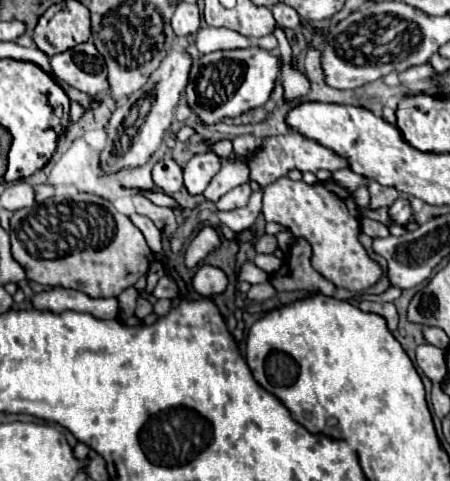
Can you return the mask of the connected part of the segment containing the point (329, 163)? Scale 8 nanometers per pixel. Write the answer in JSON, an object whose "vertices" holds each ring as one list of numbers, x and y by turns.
{"vertices":[[296,131,286,133,286,135,276,135,276,137,264,137,262,143,260,143,260,147,258,147,258,151,254,153,254,157,248,159,250,181,256,181,260,187,272,185,274,181,278,181,280,177,286,177,294,169,298,169,302,173,306,173,306,171,320,171,320,169,334,171,334,169,342,169,346,165,348,165,346,159,342,159,334,151,322,147,320,143,302,137]]}

